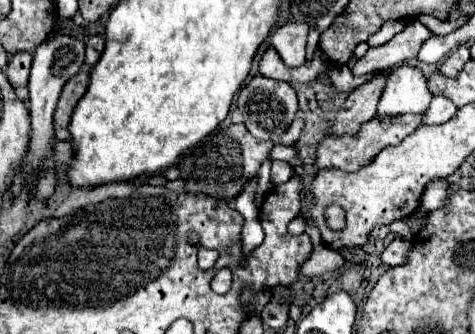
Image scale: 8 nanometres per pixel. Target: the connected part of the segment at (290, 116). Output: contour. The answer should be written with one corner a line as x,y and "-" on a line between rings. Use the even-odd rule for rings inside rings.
254,76
242,90
238,96
238,110
244,116
244,126
246,130
254,136
254,138
266,138
266,140
274,140
280,138
288,126
292,124
296,112
298,112
298,98
294,88
288,82
282,80
270,80
264,76

